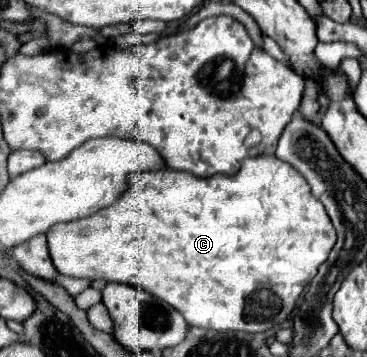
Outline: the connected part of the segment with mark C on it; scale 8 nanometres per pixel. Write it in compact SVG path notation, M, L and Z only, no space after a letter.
M256 156L256 158L244 160L240 170L232 176L216 174L210 178L198 178L198 176L192 176L190 172L176 172L176 170L130 174L128 190L112 206L102 208L100 212L80 218L80 220L56 224L46 232L46 238L48 238L48 250L50 250L52 264L56 266L56 270L62 276L86 278L90 282L106 280L106 282L118 282L118 284L132 284L132 286L164 300L172 308L176 308L186 318L186 322L190 326L198 326L198 328L206 328L206 330L274 332L278 324L282 324L286 318L290 318L290 314L296 308L296 300L300 298L304 288L310 284L310 280L316 276L318 266L326 262L326 258L336 242L336 232L334 232L334 226L332 226L324 206L320 204L320 200L316 200L310 194L308 182L290 164L278 160L276 156Z

